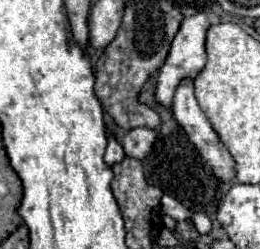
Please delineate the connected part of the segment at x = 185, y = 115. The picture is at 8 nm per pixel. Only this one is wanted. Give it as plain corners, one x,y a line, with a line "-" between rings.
182,79
174,93
172,101
172,113
178,121
178,125
188,133
190,141
198,147
200,155
206,159
206,163
212,167
212,171
222,181
234,181
234,163
230,159
230,153
226,147
222,147
220,139
216,137
214,129
210,127
208,119
204,117
190,79

